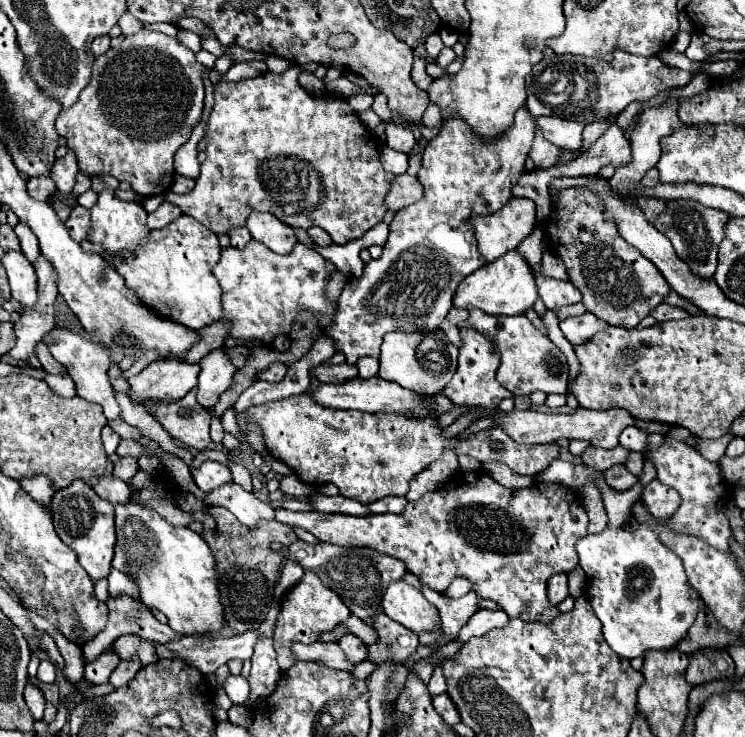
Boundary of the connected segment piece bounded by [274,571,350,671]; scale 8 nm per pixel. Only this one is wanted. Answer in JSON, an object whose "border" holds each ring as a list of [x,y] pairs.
{"border":[[[306,571],[304,577],[300,579],[300,583],[296,583],[284,597],[280,603],[280,615],[274,627],[274,649],[278,653],[276,661],[280,665],[280,671],[288,671],[294,663],[292,663],[292,643],[314,643],[320,641],[320,635],[326,631],[332,631],[334,627],[338,627],[340,623],[344,623],[350,617],[348,607],[340,601],[340,597],[336,593],[332,593],[328,587],[324,587],[318,579],[316,573]]]}

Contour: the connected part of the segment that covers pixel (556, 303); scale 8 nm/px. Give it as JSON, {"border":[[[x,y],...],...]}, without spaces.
{"border":[[[540,269],[536,271],[536,285],[538,285],[538,293],[548,309],[558,309],[558,307],[574,305],[574,303],[582,301],[580,291],[570,281],[546,279],[540,275]]]}

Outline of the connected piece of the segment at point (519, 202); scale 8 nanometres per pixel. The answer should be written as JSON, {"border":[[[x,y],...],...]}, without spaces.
{"border":[[[510,199],[500,211],[472,217],[474,235],[478,241],[480,255],[486,261],[494,261],[504,253],[518,247],[536,223],[536,205],[532,199]]]}

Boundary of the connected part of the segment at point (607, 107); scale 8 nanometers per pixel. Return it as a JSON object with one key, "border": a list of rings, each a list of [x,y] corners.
{"border":[[[616,51],[612,63],[582,55],[544,57],[534,65],[526,79],[526,107],[534,117],[554,115],[560,119],[578,121],[582,125],[602,121],[608,115],[618,115],[632,101],[648,101],[660,91],[688,85],[692,73],[670,69],[658,57],[638,57]]]}

